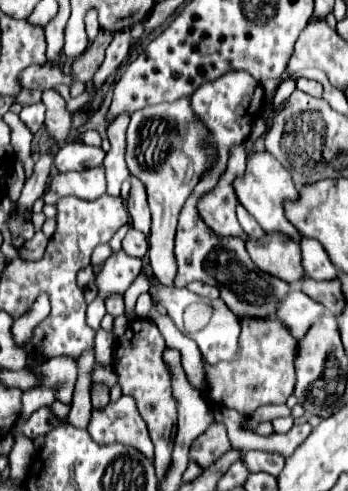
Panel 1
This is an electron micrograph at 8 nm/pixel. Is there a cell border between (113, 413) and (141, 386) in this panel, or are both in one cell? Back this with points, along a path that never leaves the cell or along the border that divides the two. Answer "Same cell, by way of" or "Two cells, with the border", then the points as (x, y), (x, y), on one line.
Two cells, with the border (122, 395), (135, 399), (137, 410), (147, 425), (148, 433), (154, 444), (153, 463)

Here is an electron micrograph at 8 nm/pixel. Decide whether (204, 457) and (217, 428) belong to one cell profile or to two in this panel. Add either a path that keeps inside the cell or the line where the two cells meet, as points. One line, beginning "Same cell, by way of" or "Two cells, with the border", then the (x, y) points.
Same cell, by way of (211, 444)

